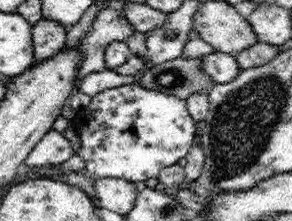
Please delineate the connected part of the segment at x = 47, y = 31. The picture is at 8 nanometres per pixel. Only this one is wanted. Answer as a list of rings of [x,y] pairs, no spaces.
[[[41,18],[32,26],[32,44],[34,44],[34,64],[51,58],[65,44],[68,27],[52,20]]]

